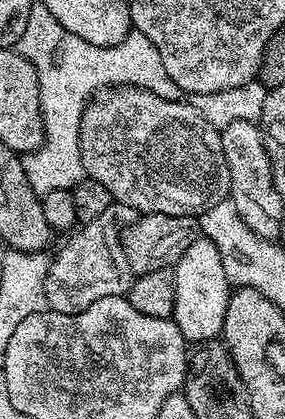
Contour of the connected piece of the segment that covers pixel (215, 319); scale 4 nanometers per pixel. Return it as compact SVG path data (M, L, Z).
M201 236L192 240L184 256L180 256L180 260L174 263L172 273L176 288L176 304L172 317L176 328L180 328L190 344L215 341L224 328L224 316L228 312L228 300L232 293L216 244Z

